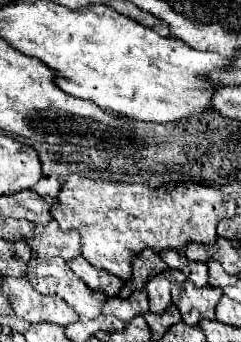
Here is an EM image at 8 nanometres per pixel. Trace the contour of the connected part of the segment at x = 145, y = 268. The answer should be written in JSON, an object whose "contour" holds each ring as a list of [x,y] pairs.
{"contour":[[[141,252],[141,256],[137,256],[137,260],[133,260],[133,276],[131,276],[131,284],[121,288],[121,298],[129,296],[135,288],[143,288],[145,280],[149,276],[155,276],[159,272],[167,270],[167,264],[161,262],[161,258],[155,252]]]}

